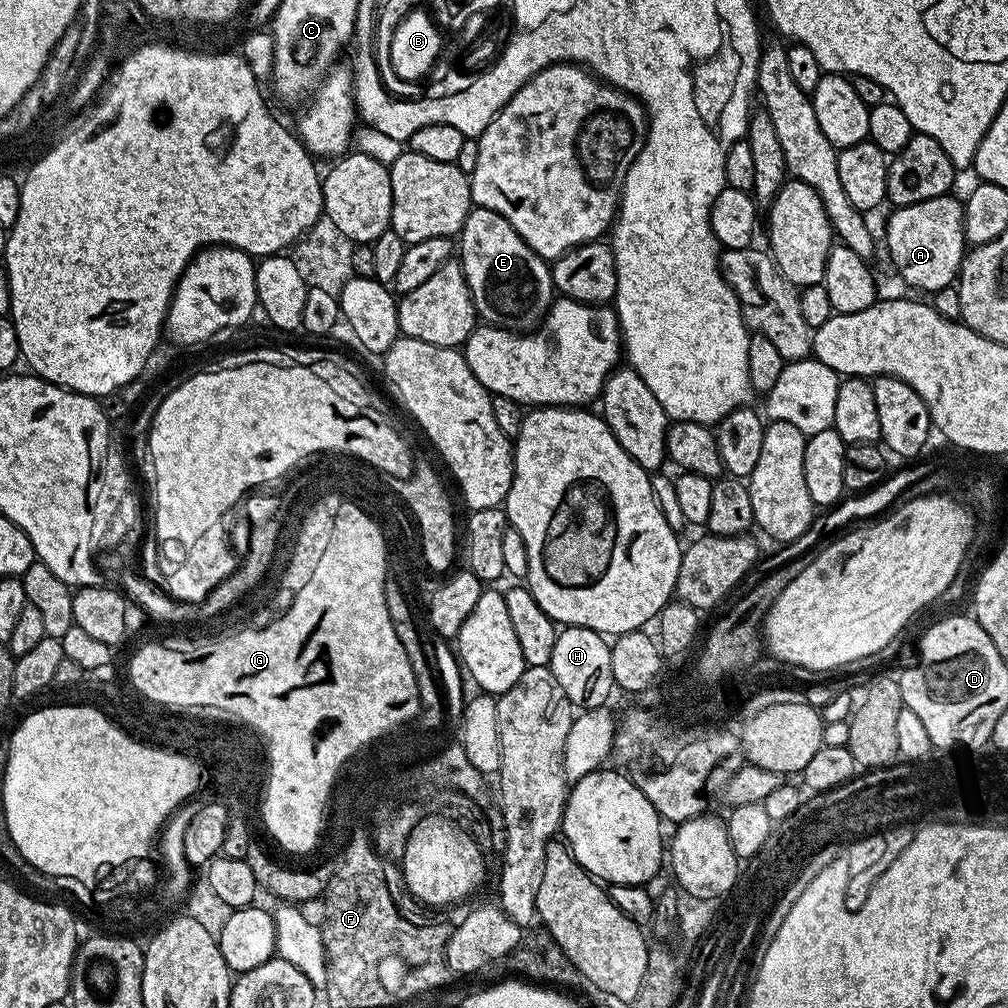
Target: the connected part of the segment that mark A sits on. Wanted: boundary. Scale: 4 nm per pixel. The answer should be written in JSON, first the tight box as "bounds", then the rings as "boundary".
{"bounds":[884,194,966,294],"boundary":[[[949,194],[896,208],[888,220],[888,229],[884,232],[888,239],[888,256],[897,274],[912,288],[935,294],[957,279],[966,255],[966,241],[964,205],[954,197]]]}

